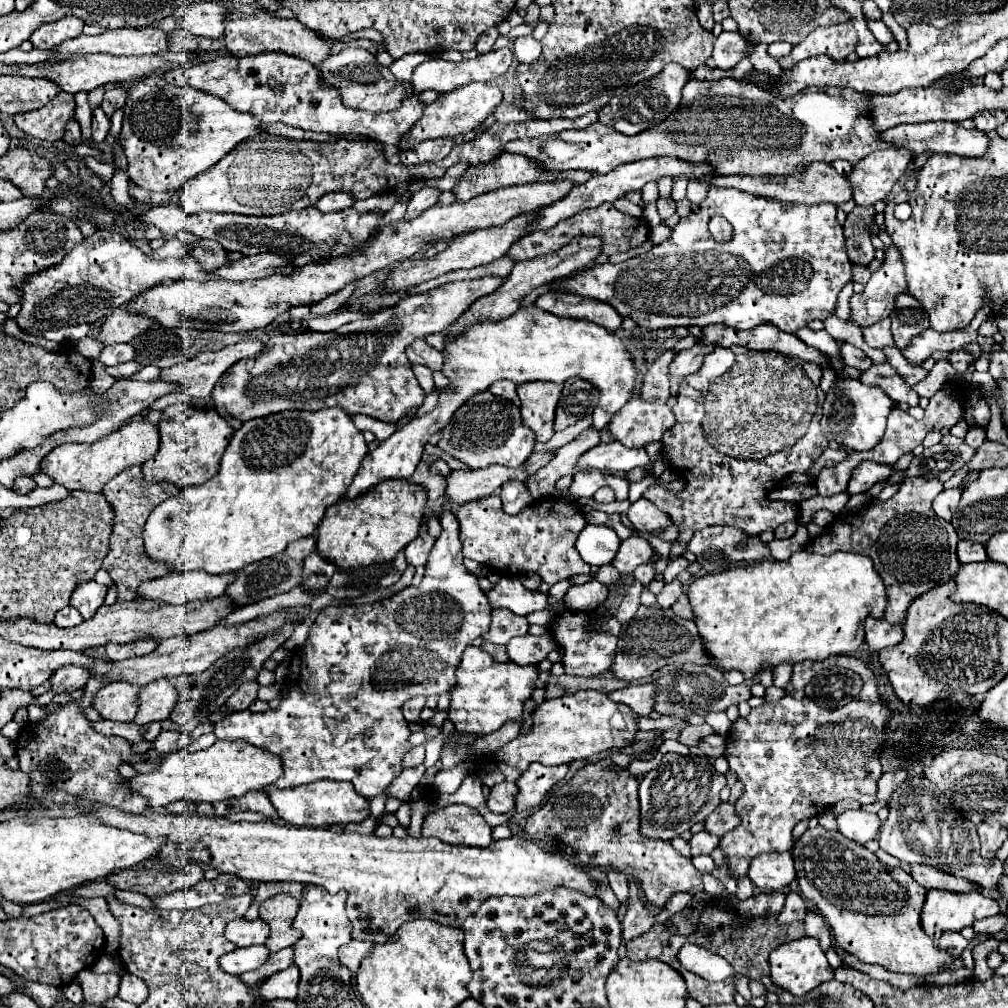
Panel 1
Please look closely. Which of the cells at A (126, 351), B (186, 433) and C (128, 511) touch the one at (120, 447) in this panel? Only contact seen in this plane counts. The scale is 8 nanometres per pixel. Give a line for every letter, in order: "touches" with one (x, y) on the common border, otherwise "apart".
A: apart
B: touches (159, 445)
C: touches (117, 474)

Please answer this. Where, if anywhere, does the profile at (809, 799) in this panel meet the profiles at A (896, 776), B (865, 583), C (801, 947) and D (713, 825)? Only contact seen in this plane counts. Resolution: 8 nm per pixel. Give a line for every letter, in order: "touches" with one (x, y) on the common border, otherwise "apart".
A: touches (876, 786)
B: touches (845, 654)
C: apart
D: touches (738, 817)

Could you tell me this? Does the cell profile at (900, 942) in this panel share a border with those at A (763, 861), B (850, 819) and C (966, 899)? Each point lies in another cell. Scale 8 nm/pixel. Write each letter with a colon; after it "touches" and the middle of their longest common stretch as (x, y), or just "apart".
A: touches (793, 863)
B: touches (849, 838)
C: touches (923, 927)

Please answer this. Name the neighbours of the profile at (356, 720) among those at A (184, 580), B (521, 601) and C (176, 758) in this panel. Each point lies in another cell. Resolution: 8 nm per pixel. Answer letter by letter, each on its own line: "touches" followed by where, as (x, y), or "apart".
A: apart
B: touches (489, 600)
C: touches (259, 748)

